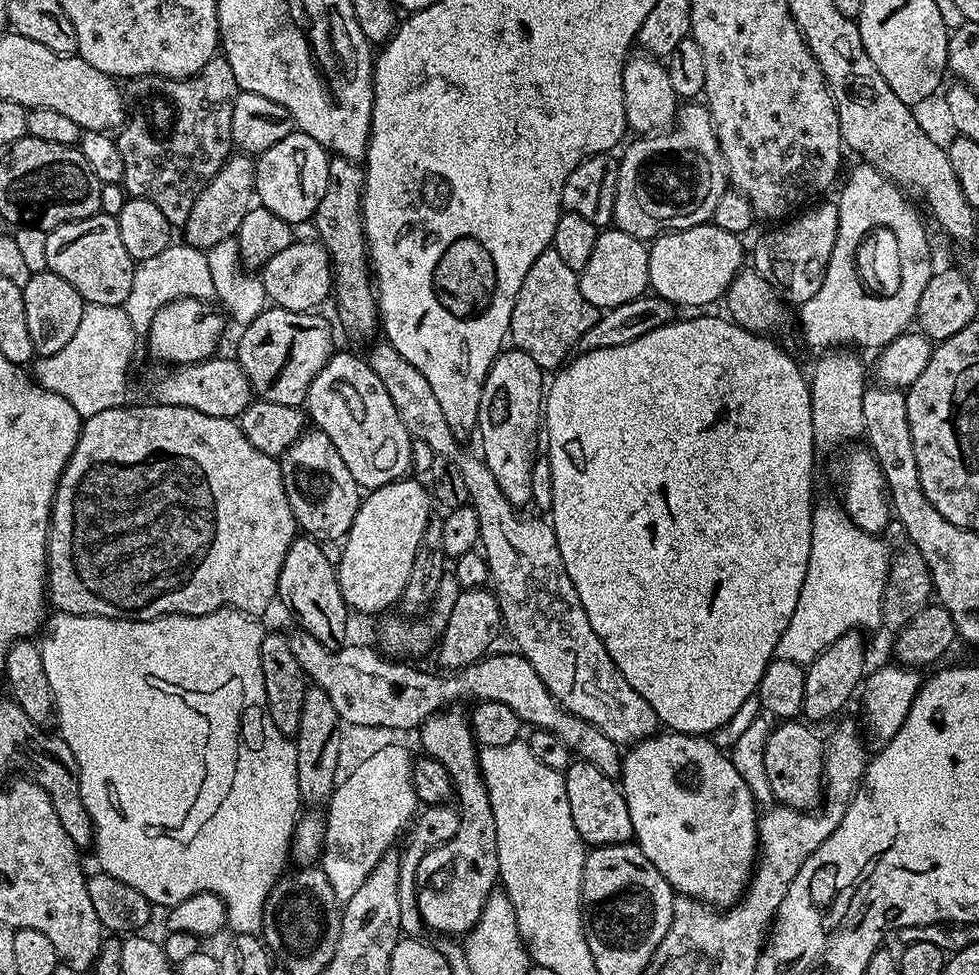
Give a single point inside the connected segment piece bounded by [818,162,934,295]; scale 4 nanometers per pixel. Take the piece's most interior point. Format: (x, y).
(869, 202)

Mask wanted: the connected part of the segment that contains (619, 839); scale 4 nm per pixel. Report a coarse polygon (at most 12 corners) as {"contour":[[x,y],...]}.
{"contour":[[576,760],[563,774],[585,845],[627,844],[619,783]]}

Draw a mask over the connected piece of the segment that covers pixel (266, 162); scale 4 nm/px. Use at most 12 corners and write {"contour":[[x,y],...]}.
{"contour":[[293,130],[255,161],[255,199],[293,226],[326,194],[329,153]]}

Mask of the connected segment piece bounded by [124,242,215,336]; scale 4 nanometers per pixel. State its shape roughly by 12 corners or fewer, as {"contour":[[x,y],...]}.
{"contour":[[176,242],[136,264],[124,307],[148,332],[162,306],[208,302],[215,290],[206,252]]}

